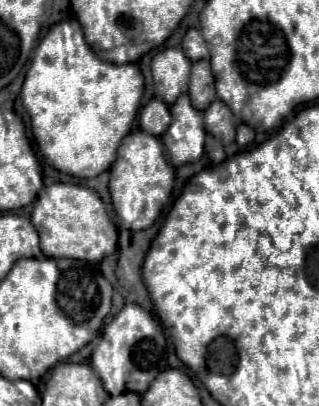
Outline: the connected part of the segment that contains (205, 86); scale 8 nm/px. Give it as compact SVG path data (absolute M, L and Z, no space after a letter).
M194 61L192 63L190 99L192 99L192 105L200 111L204 111L216 99L214 75L210 71L210 61Z

